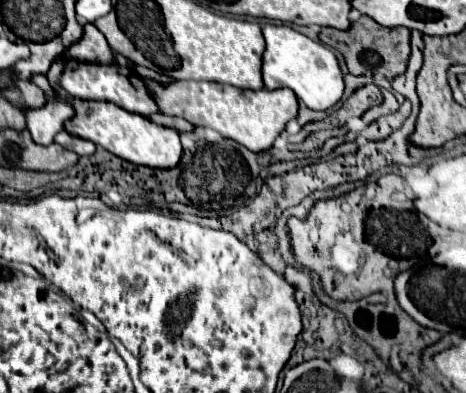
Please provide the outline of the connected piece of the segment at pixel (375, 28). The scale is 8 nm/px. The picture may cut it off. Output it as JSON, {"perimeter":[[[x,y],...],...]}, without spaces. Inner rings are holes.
{"perimeter":[[[362,16],[358,22],[352,22],[350,30],[344,30],[344,32],[336,28],[322,28],[320,42],[342,52],[346,66],[354,76],[382,74],[388,80],[394,80],[396,76],[406,72],[406,64],[410,56],[410,30],[404,30],[404,28],[388,30],[378,22],[372,22],[372,18]]]}

